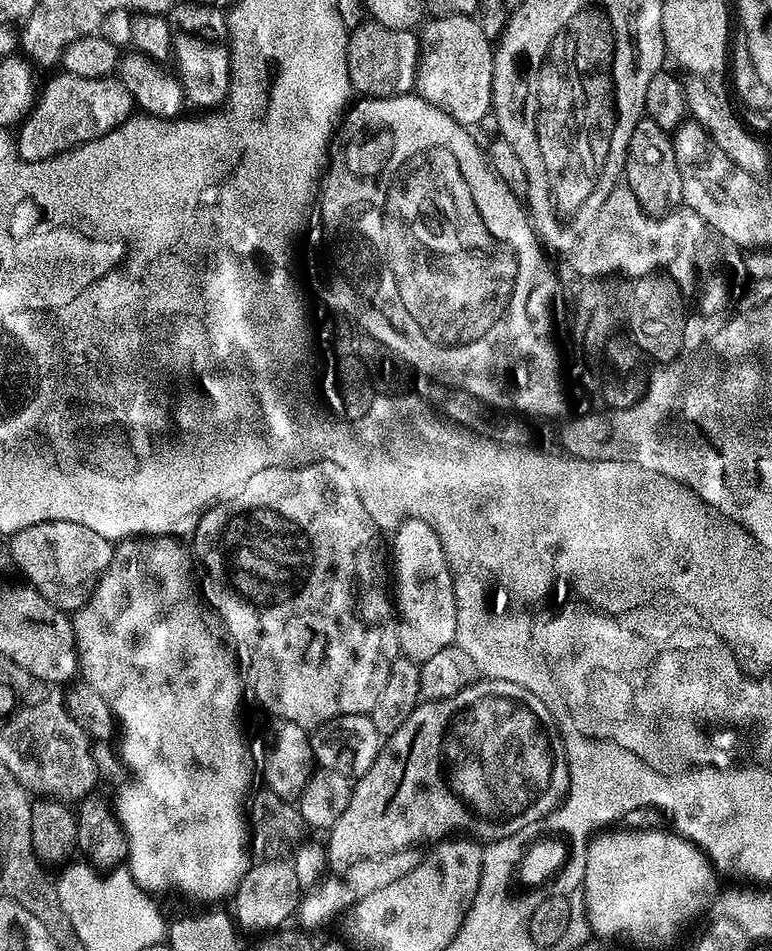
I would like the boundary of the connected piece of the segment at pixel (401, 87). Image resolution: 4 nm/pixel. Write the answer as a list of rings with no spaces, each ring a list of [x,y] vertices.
[[[365,22],[348,33],[348,77],[353,93],[361,97],[381,100],[409,95],[416,86],[416,68],[419,64],[420,42],[415,31],[394,30],[390,26]]]

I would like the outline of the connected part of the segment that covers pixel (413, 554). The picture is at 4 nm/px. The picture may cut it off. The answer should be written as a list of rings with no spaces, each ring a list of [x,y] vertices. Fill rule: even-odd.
[[[410,516],[395,528],[391,536],[390,568],[394,573],[394,604],[398,609],[396,633],[400,639],[400,650],[403,655],[412,660],[423,662],[433,654],[438,654],[438,650],[453,647],[456,638],[458,606],[456,587],[452,581],[452,568],[448,564],[448,555],[444,553],[438,534],[424,520]]]

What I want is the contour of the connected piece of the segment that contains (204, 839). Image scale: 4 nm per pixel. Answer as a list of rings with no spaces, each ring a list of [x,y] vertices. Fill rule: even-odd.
[[[129,538],[119,541],[115,545],[110,566],[100,578],[100,585],[92,592],[88,603],[71,617],[71,622],[76,635],[80,668],[82,674],[84,672],[88,678],[86,680],[87,687],[93,688],[98,694],[102,694],[102,698],[106,698],[110,710],[122,725],[124,741],[121,742],[120,746],[118,745],[118,752],[127,771],[129,773],[136,772],[137,778],[140,779],[140,792],[128,792],[125,794],[124,800],[115,801],[114,804],[116,817],[120,819],[120,825],[128,836],[128,855],[126,857],[128,871],[131,872],[137,884],[145,890],[176,886],[184,892],[189,892],[192,896],[197,896],[200,900],[216,900],[219,896],[231,897],[239,886],[241,878],[247,874],[250,867],[246,836],[244,840],[244,826],[246,828],[244,813],[246,796],[244,800],[244,794],[248,790],[250,748],[246,740],[244,744],[244,728],[240,725],[240,684],[242,688],[242,680],[238,675],[237,661],[227,647],[224,649],[212,637],[211,630],[204,625],[204,620],[200,617],[200,610],[196,606],[195,598],[192,597],[194,564],[190,559],[189,549],[185,545],[183,548],[180,544],[183,543],[176,538]]]

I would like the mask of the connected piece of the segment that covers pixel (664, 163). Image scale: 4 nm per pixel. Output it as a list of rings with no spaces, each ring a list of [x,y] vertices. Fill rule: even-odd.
[[[642,118],[630,134],[628,153],[624,159],[623,179],[638,202],[649,214],[663,214],[672,211],[682,200],[681,175],[675,161],[673,137],[658,126],[658,122]]]

